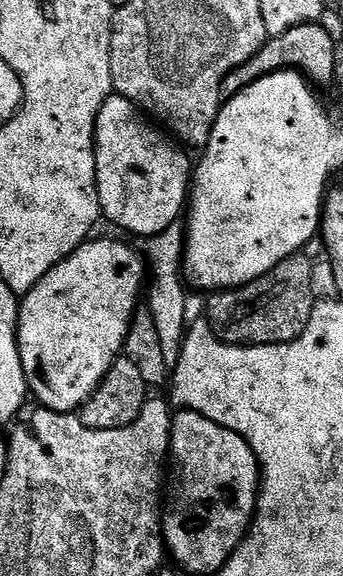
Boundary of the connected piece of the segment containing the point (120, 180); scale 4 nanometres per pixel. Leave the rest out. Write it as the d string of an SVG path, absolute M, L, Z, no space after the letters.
M112 94L99 107L93 133L95 182L102 215L142 238L161 234L184 215L193 183L192 161L190 164L158 127L150 128L146 122L140 109L123 96Z

